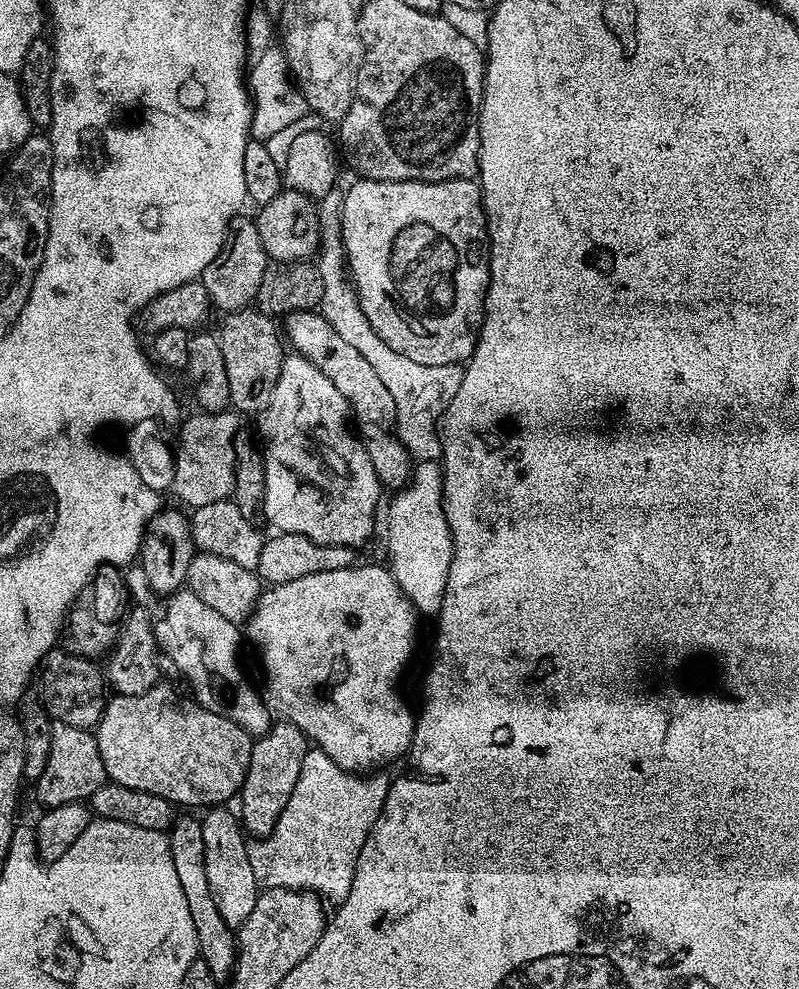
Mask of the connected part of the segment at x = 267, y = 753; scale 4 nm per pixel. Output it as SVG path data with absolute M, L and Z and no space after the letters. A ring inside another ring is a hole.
M280 718L269 727L264 736L255 737L250 754L250 766L246 770L244 785L239 790L238 815L244 825L245 833L263 838L276 829L282 810L298 786L298 774L302 774L302 762L308 758L310 741L304 731L286 718Z

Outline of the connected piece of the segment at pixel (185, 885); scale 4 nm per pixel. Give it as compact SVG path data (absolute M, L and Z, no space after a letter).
M177 815L167 833L170 854L174 858L174 870L178 870L178 882L182 882L182 894L186 894L186 902L190 906L190 918L194 918L194 926L200 943L199 955L209 961L213 969L220 967L231 969L236 963L238 936L233 925L222 918L218 906L214 906L214 894L210 894L210 882L206 878L206 842L202 842L202 826L197 817Z

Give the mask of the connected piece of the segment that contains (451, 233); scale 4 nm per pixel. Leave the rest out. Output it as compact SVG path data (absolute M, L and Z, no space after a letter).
M357 179L357 184L344 196L344 209L338 213L342 223L345 243L350 245L350 262L359 280L356 286L368 316L378 328L385 320L388 329L382 335L396 351L426 366L463 365L471 360L477 346L480 325L484 323L484 301L488 299L488 284L492 281L492 258L490 255L490 220L482 203L482 189L475 179L470 180L370 180Z

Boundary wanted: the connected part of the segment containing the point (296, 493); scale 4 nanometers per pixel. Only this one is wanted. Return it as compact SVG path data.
M299 354L285 355L280 368L280 378L275 388L270 394L272 405L268 408L268 450L266 449L265 464L265 498L263 506L263 515L268 516L268 520L273 524L273 529L282 532L293 532L302 534L319 544L347 544L349 546L360 546L360 543L372 532L372 527L376 524L376 507L380 504L380 492L382 485L376 471L374 462L370 462L370 454L365 441L354 431L353 421L350 419L350 405L348 399L322 374L322 370L317 368L307 356Z

